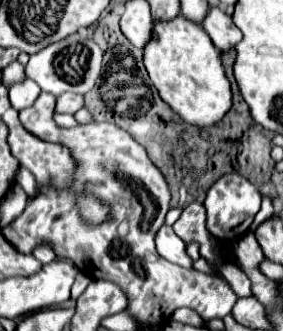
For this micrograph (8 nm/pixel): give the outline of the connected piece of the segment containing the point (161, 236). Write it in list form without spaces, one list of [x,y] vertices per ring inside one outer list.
[[[162,225],[156,233],[156,251],[170,263],[188,269],[192,267],[192,259],[186,255],[186,245],[182,245],[182,239],[178,239],[178,235],[168,225]]]

